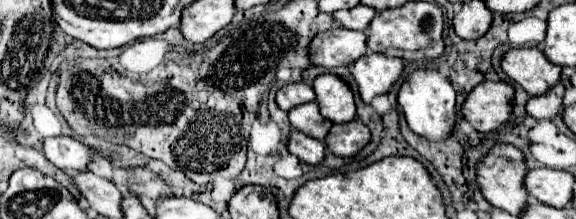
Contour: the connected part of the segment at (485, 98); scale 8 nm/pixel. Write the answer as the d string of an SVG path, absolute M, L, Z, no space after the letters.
M480 82L462 104L462 118L480 132L492 132L512 112L514 88L506 82Z

